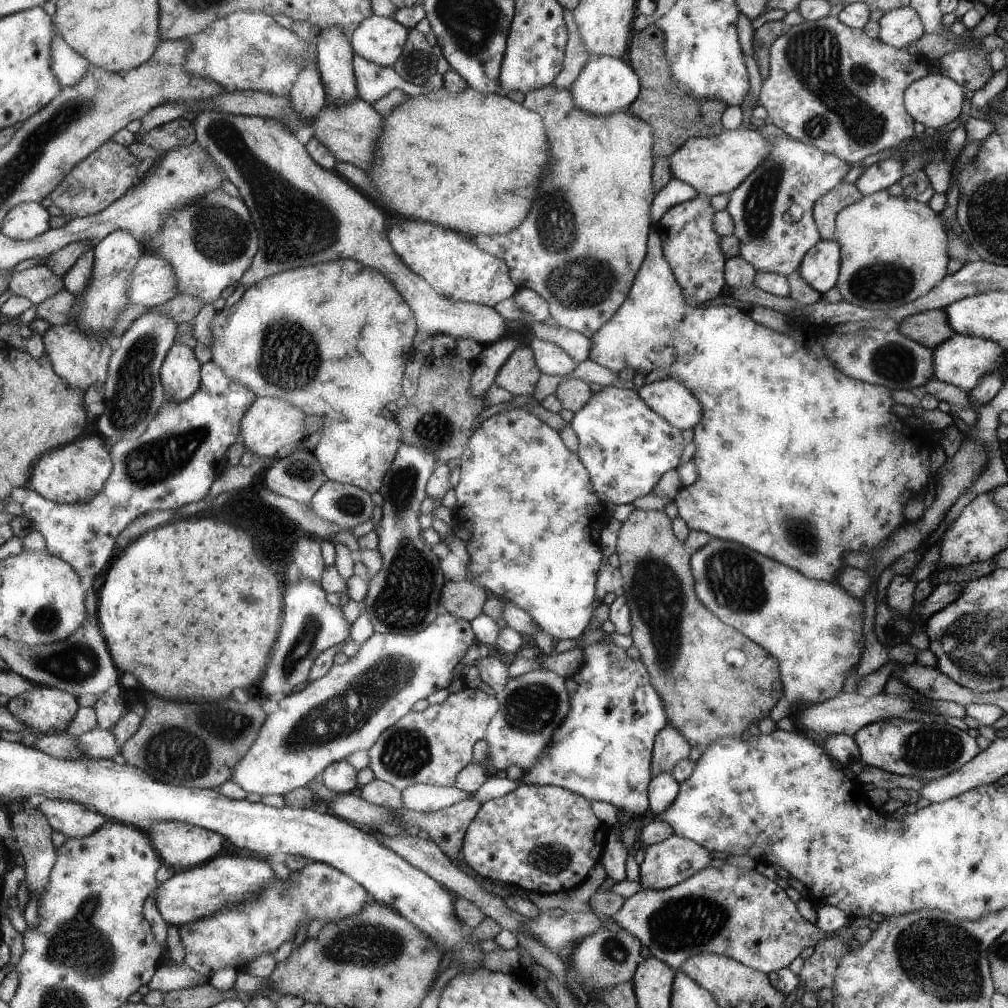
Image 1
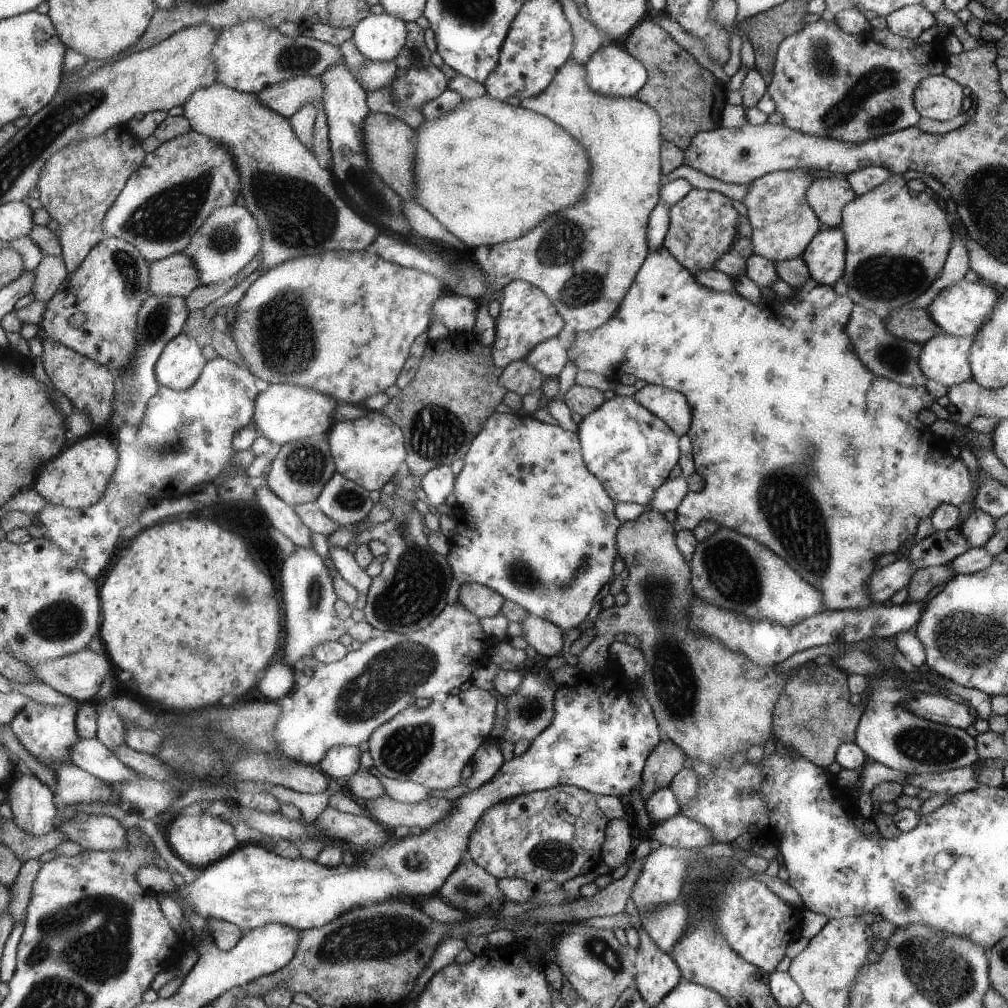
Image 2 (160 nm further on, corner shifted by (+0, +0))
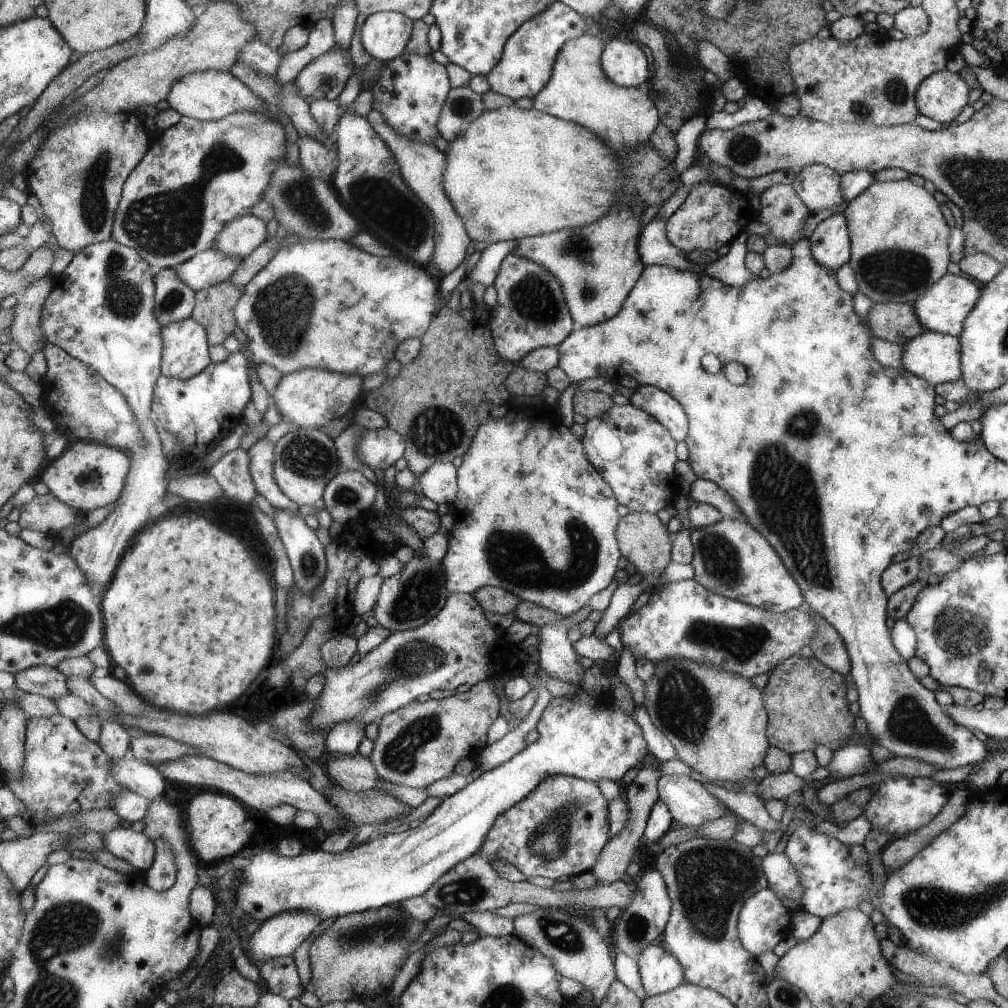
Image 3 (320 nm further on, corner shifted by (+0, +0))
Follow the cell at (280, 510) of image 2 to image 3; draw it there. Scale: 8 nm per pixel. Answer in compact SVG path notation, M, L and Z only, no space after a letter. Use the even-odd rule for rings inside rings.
M266 437L258 440L249 450L250 469L257 490L273 506L273 508L287 509L296 513L300 506L292 501L279 486L275 476L276 444Z

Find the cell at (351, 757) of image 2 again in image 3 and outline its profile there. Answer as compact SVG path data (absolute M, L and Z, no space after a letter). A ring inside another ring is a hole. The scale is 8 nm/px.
M357 721L337 723L328 732L327 752L331 759L338 754L354 755L359 752L361 741L365 738L365 727Z

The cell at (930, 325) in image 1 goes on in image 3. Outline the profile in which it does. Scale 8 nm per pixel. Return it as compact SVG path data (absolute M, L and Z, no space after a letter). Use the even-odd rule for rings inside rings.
M874 303L865 319L873 335L898 345L904 345L925 331L912 303Z

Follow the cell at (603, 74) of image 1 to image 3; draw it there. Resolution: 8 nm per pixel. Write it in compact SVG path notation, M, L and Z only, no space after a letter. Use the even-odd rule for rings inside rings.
M609 39L604 43L601 65L611 82L620 87L637 87L651 76L649 56L633 39Z

